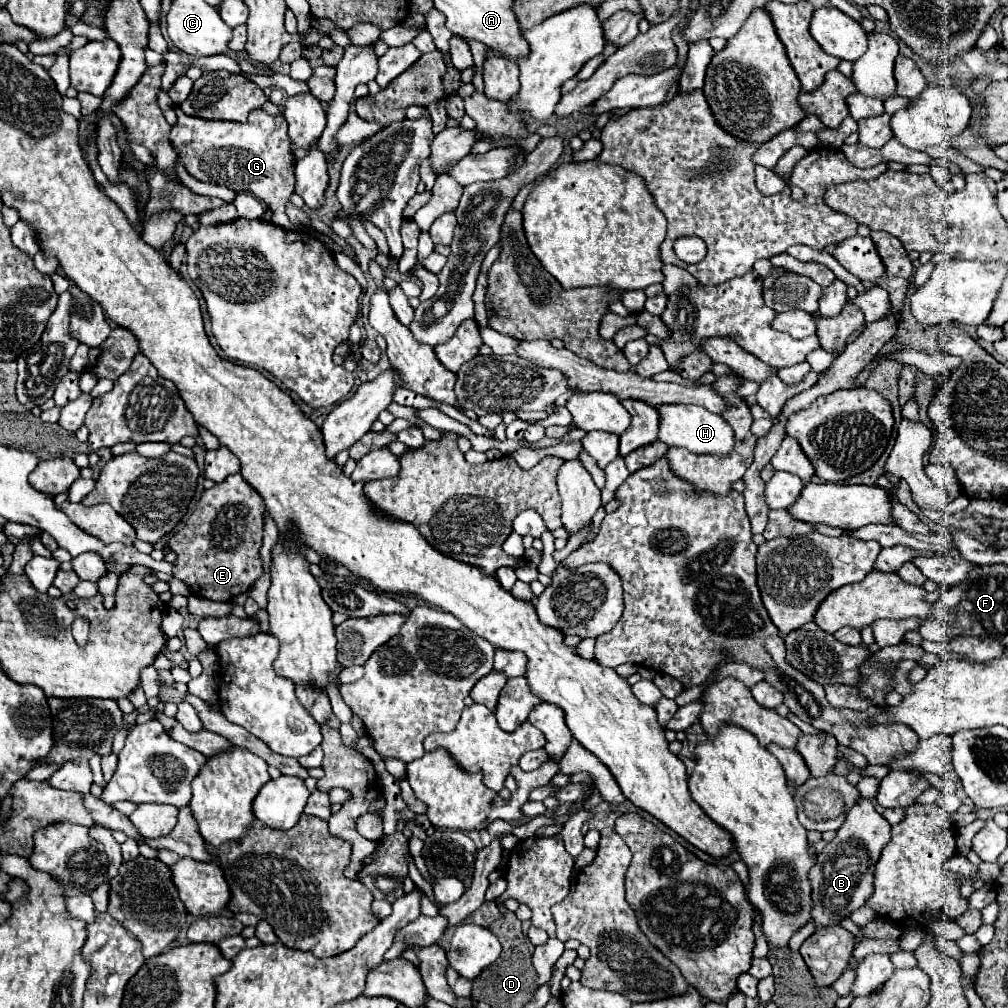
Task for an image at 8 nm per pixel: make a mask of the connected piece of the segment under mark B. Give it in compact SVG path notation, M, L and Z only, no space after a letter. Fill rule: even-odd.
M861 777L855 785L859 791L859 799L849 809L845 823L837 831L837 837L825 845L823 853L817 857L817 865L811 869L811 885L813 885L813 921L819 925L839 923L843 917L851 915L855 909L865 905L865 901L873 893L873 871L875 863L881 855L881 849L891 839L889 821L877 813L873 799L879 793L877 777Z

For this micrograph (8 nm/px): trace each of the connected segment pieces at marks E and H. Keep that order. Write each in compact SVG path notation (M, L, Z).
M239 473L207 489L187 525L169 539L169 549L177 553L173 577L187 583L193 595L213 601L229 601L249 591L263 573L259 557L265 525L263 513L263 497Z
M659 405L661 413L661 427L659 427L659 441L667 443L669 447L685 447L695 455L729 455L735 447L735 437L731 425L717 413L711 413L697 405Z

